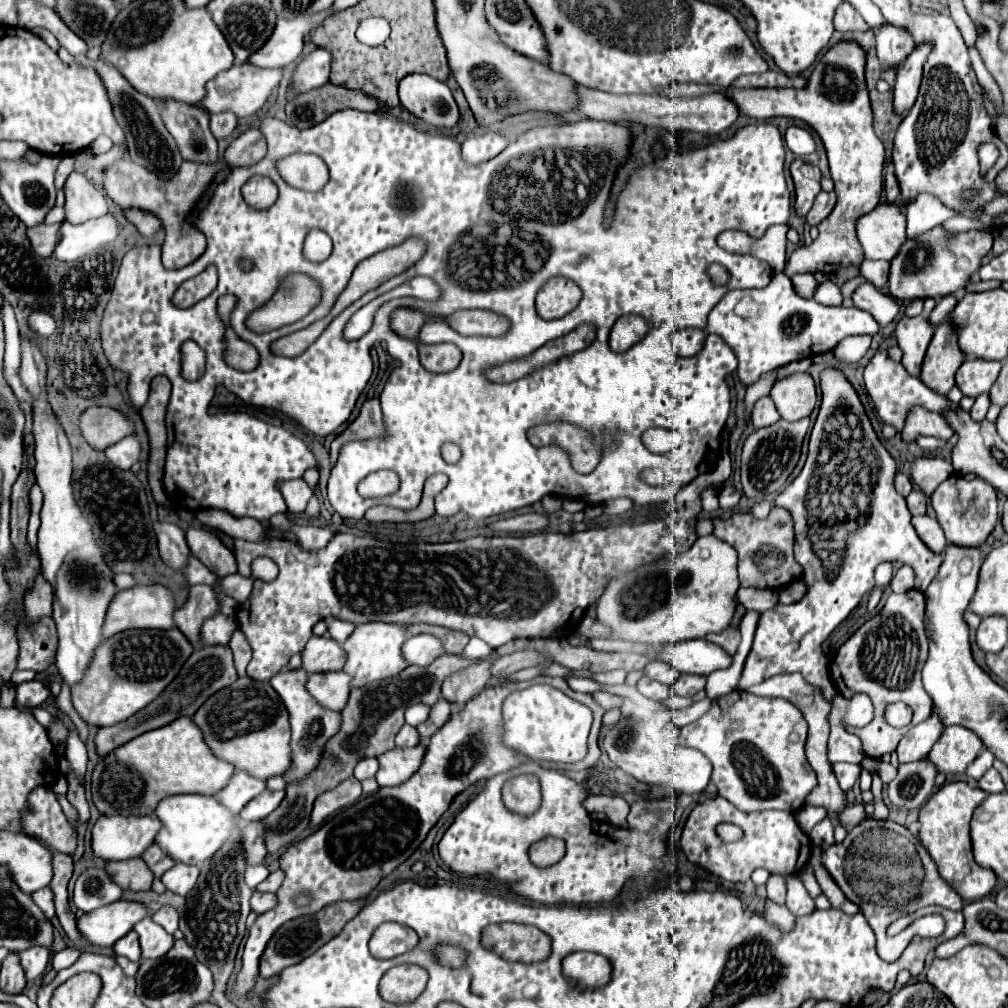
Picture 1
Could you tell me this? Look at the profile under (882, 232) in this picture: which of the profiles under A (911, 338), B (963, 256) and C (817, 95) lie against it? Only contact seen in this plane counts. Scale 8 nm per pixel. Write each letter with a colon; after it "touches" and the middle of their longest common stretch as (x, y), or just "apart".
A: apart
B: touches (898, 251)
C: touches (856, 232)

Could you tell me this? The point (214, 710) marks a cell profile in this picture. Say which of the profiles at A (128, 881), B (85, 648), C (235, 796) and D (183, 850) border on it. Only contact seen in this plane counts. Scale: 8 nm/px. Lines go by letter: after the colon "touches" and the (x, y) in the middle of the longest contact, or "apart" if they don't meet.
A: apart
B: apart
C: touches (251, 774)
D: apart

